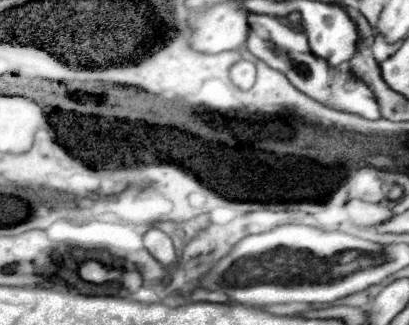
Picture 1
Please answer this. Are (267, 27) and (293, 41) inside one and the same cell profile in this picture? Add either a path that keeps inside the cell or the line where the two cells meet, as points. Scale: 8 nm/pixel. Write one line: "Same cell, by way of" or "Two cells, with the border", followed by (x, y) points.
Same cell, by way of (279, 34)

